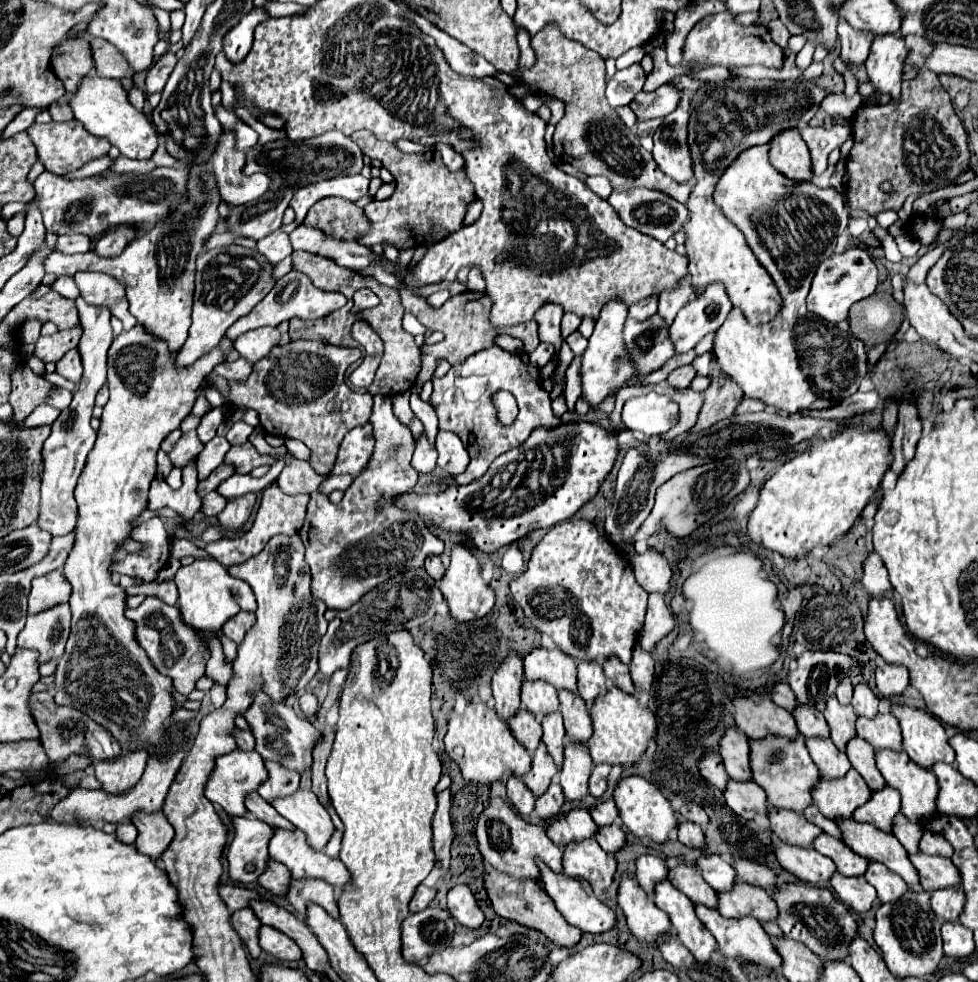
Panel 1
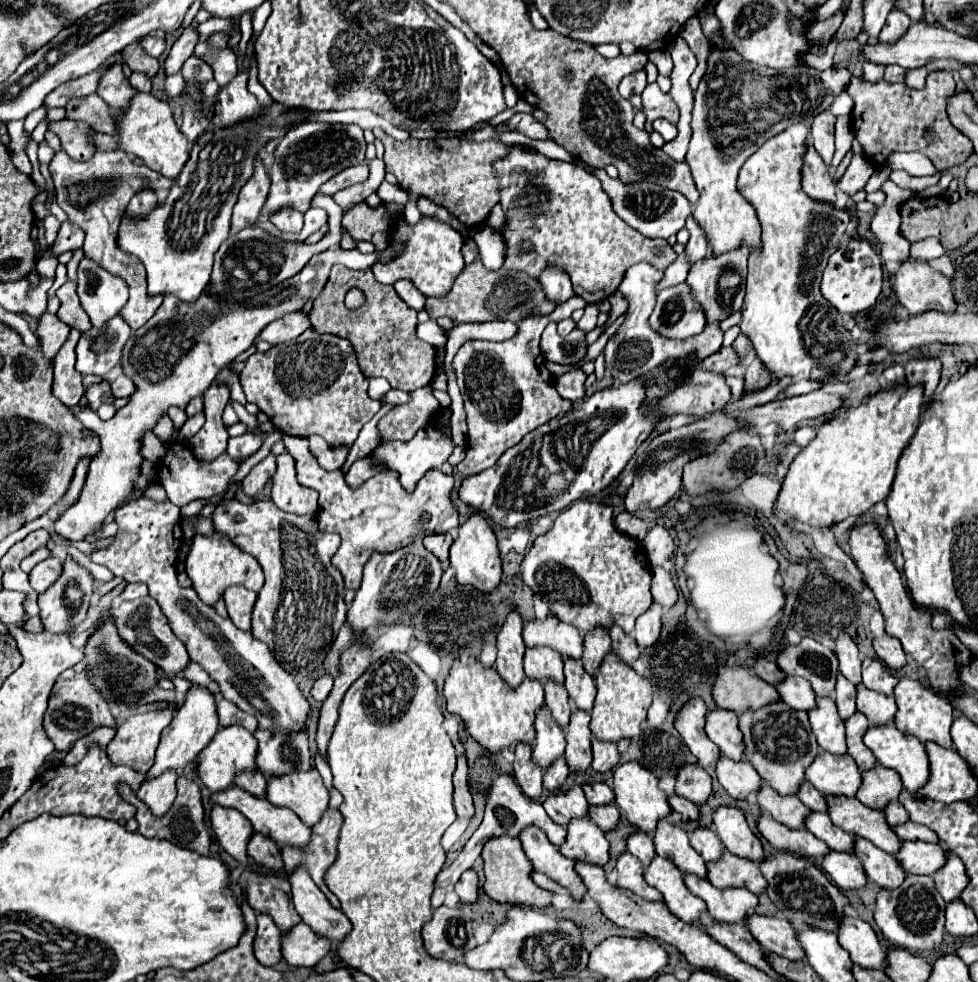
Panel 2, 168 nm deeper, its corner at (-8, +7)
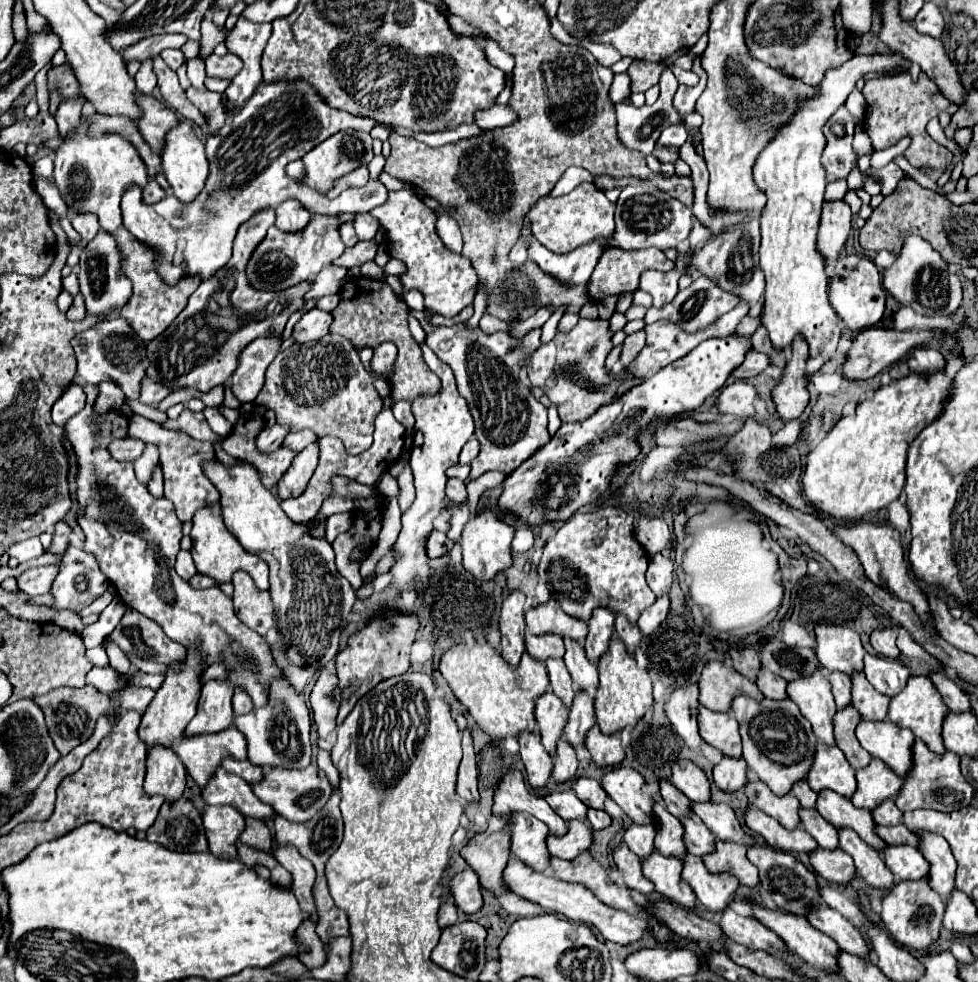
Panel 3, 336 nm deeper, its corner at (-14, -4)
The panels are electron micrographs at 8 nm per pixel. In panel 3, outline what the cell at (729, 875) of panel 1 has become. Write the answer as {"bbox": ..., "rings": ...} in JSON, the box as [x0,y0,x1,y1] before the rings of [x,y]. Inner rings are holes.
{"bbox":[682,813,716,855],"rings":[[[692,813],[682,817],[682,825],[684,825],[684,843],[688,853],[692,855],[706,855],[710,851],[714,851],[716,847],[716,837],[710,833],[710,829],[704,827],[704,823],[696,823],[692,819]]]}

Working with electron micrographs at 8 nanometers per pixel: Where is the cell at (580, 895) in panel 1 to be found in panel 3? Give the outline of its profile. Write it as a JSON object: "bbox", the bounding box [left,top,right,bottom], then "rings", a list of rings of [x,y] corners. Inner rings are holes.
{"bbox":[510,813,552,871],"rings":[[[526,813],[514,815],[512,821],[514,821],[514,829],[510,831],[512,855],[522,859],[522,863],[526,863],[528,867],[534,867],[534,871],[546,871],[552,859],[546,849],[548,827]]]}

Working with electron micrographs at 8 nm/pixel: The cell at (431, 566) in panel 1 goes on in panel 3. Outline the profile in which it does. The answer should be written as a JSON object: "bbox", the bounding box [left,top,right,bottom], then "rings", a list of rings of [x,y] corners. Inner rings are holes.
{"bbox":[426,531,454,559],"rings":[[[432,531],[432,535],[428,537],[428,543],[426,543],[426,551],[428,551],[430,559],[450,553],[452,547],[454,547],[454,541],[448,539],[446,533],[440,533],[440,531]]]}

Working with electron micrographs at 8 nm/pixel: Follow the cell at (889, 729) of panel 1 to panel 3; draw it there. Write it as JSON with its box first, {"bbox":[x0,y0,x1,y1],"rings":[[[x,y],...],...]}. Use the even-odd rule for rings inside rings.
{"bbox":[852,673,890,721],"rings":[[[862,673],[852,677],[852,705],[860,711],[866,721],[886,721],[890,699],[878,693]]]}

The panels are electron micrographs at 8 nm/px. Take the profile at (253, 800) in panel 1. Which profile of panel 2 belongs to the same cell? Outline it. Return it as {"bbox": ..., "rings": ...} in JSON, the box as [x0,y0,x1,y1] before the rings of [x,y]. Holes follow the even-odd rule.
{"bbox":[236,768,266,798],"rings":[[[256,768],[256,770],[244,770],[244,772],[238,772],[236,776],[236,784],[244,790],[248,790],[250,794],[258,796],[258,798],[264,798],[264,788],[266,788],[266,776]]]}

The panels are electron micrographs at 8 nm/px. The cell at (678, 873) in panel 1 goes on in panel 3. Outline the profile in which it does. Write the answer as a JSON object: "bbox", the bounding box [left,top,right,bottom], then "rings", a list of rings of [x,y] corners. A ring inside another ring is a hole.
{"bbox":[654,799,686,859],"rings":[[[658,799],[654,805],[654,815],[656,815],[656,849],[666,855],[666,857],[676,857],[682,859],[682,855],[686,855],[686,845],[682,843],[682,833],[684,827],[680,823],[680,819],[676,819],[674,815],[670,815],[664,807],[664,803]]]}

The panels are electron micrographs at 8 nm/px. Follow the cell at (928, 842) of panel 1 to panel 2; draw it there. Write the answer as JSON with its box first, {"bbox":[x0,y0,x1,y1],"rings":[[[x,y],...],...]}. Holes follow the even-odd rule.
{"bbox":[892,822,938,844],"rings":[[[904,822],[904,824],[898,824],[892,828],[896,832],[896,836],[900,840],[924,840],[924,842],[934,842],[938,844],[938,836],[930,830],[930,828],[924,828],[922,824],[914,824],[914,822]]]}

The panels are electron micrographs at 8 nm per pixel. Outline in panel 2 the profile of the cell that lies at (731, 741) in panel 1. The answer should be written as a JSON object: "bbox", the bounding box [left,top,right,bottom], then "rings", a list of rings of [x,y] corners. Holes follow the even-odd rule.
{"bbox":[706,708,744,760],"rings":[[[722,708],[708,710],[708,714],[706,714],[706,734],[720,748],[722,756],[728,756],[732,760],[742,760],[744,742],[740,738],[738,720],[736,720],[734,712],[722,710]]]}

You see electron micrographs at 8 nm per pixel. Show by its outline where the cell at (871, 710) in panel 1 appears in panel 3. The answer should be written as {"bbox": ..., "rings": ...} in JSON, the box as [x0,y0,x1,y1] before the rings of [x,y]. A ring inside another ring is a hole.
{"bbox":[864,655,910,697],"rings":[[[866,655],[864,675],[874,685],[876,691],[892,697],[892,695],[898,695],[906,687],[910,671],[900,661],[884,659],[878,655]]]}

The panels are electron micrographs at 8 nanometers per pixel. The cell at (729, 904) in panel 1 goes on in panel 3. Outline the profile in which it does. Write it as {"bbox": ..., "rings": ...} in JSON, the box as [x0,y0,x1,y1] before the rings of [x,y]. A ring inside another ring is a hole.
{"bbox":[702,841,760,887],"rings":[[[718,841],[716,851],[710,855],[704,855],[702,861],[706,863],[706,869],[712,875],[728,873],[728,875],[738,877],[740,885],[746,885],[746,887],[758,887],[760,885],[758,869],[746,859],[746,847],[744,845]]]}

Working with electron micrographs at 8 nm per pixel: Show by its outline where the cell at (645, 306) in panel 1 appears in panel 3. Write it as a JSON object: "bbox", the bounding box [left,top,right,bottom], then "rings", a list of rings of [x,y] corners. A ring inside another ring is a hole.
{"bbox":[688,221,712,251],"rings":[[[694,221],[692,233],[690,233],[690,237],[688,237],[688,241],[690,241],[690,249],[694,249],[694,251],[702,249],[710,237],[712,237],[712,235],[708,233],[708,229],[702,227],[698,221]]]}

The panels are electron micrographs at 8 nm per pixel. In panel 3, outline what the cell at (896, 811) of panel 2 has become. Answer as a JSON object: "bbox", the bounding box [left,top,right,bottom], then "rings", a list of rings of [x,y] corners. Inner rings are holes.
{"bbox":[872,799,902,827],"rings":[[[892,799],[884,801],[882,805],[878,805],[878,807],[872,811],[872,817],[874,817],[874,821],[876,821],[878,825],[886,825],[886,827],[902,823],[902,811],[898,811],[898,807],[894,805]]]}

